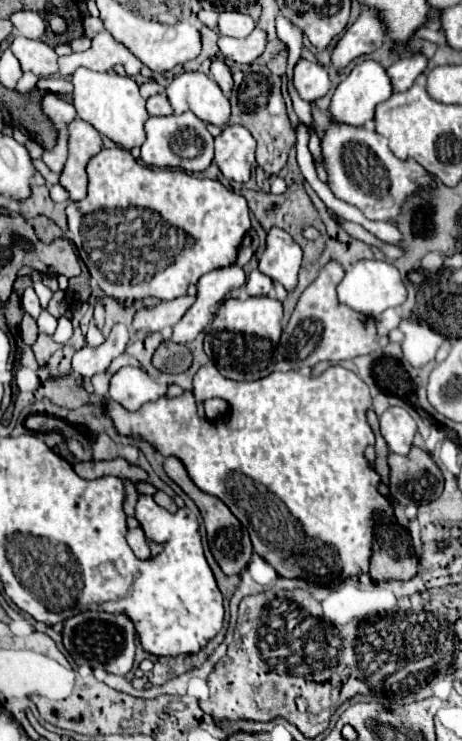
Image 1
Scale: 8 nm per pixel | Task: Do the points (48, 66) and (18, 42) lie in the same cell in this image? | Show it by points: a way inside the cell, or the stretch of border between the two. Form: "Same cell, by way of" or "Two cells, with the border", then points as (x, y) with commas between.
Same cell, by way of (30, 61)

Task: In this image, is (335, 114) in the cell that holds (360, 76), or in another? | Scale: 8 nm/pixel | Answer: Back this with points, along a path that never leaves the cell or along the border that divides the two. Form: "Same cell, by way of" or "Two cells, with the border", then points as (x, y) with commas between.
Same cell, by way of (348, 94)

